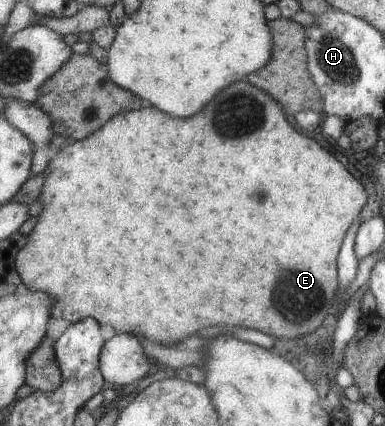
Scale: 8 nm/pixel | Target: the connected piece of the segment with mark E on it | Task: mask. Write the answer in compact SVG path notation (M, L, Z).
M243 79L229 85L225 93L221 93L221 97L217 97L209 109L197 113L197 117L175 119L159 109L153 109L153 105L145 104L136 110L118 113L97 132L62 146L60 153L42 172L43 211L33 233L29 235L27 245L16 255L16 270L22 282L29 290L47 292L54 297L54 318L65 319L71 324L85 318L95 318L100 325L109 323L119 334L135 334L164 346L177 344L209 325L239 325L259 329L267 335L287 337L287 341L317 331L325 317L333 313L337 289L337 253L351 223L365 207L367 193L363 185L327 149L291 127L285 114L276 98Z

